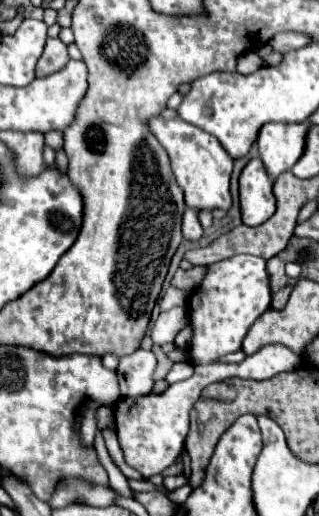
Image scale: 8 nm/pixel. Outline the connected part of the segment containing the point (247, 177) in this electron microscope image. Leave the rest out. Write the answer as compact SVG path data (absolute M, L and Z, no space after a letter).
M258 157L250 159L242 169L238 191L244 225L256 227L274 215L276 199L272 195L272 181Z

